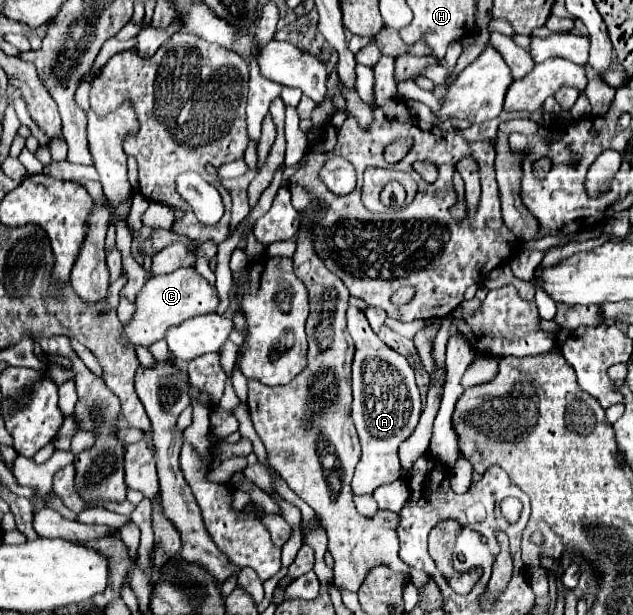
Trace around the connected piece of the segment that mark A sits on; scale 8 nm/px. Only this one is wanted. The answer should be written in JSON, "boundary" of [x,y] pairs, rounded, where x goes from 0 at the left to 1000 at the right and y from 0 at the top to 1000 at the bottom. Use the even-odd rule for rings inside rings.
{"boundary":[[[551,499],[548,522],[564,564],[558,584],[558,685],[573,730],[555,795],[561,805],[577,805],[633,776],[627,727],[656,701],[665,678],[665,649],[649,593],[586,538],[573,506]]]}

